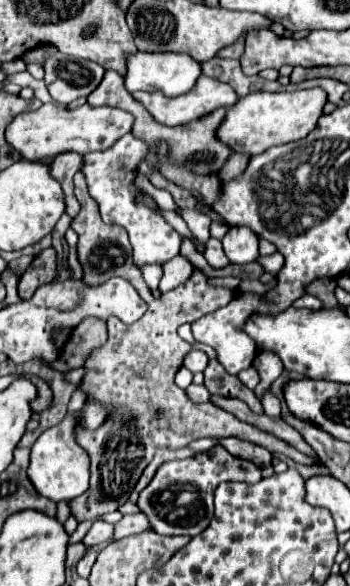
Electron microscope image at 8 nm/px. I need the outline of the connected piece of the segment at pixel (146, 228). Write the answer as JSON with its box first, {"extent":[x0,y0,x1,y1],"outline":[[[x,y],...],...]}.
{"extent":[82,133,182,269],"outline":[[[126,133],[120,141],[116,141],[112,149],[104,153],[86,153],[84,169],[82,169],[88,181],[88,191],[100,205],[102,219],[108,225],[112,223],[122,225],[128,231],[134,249],[132,261],[138,269],[142,269],[144,265],[152,265],[152,263],[164,265],[166,261],[170,261],[174,255],[178,255],[180,239],[182,239],[182,235],[176,233],[158,213],[154,213],[152,209],[144,207],[138,201],[140,189],[134,185],[134,177],[136,177],[136,165],[146,157],[146,151],[148,145],[144,141],[132,137],[132,133]]]}

